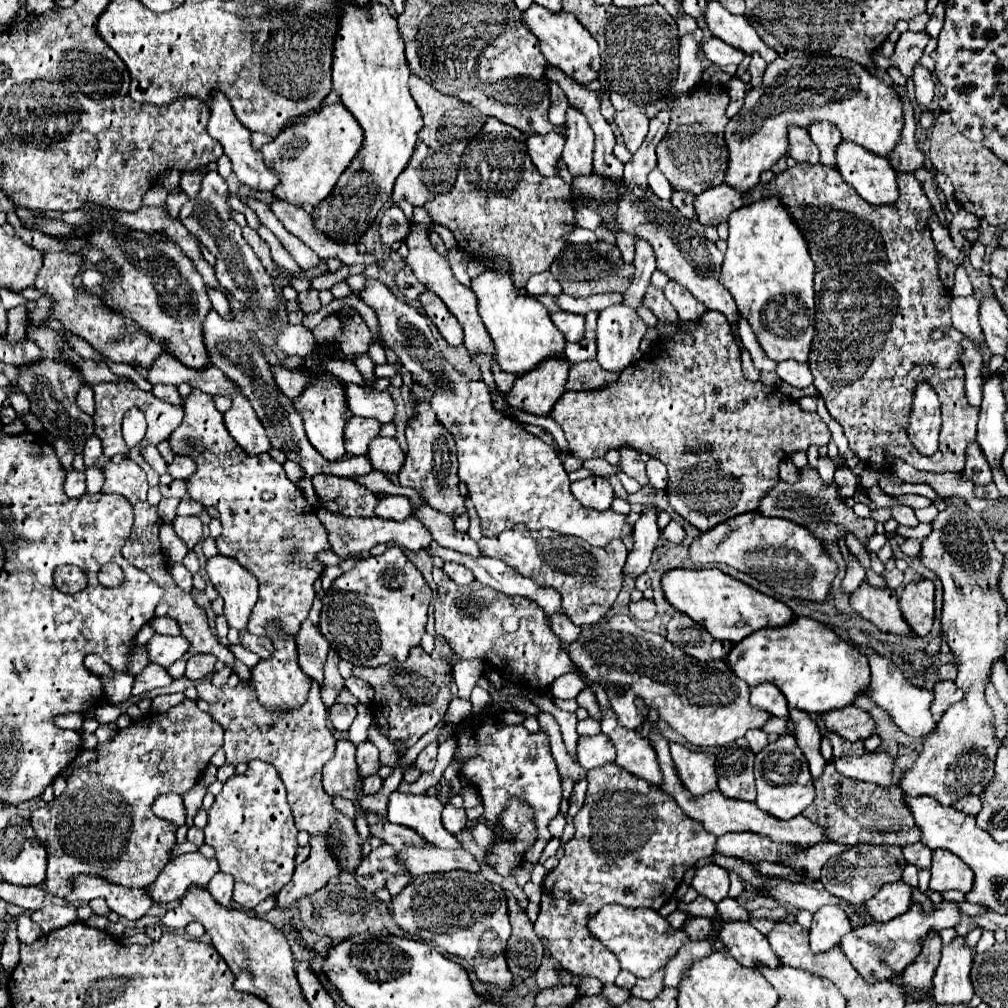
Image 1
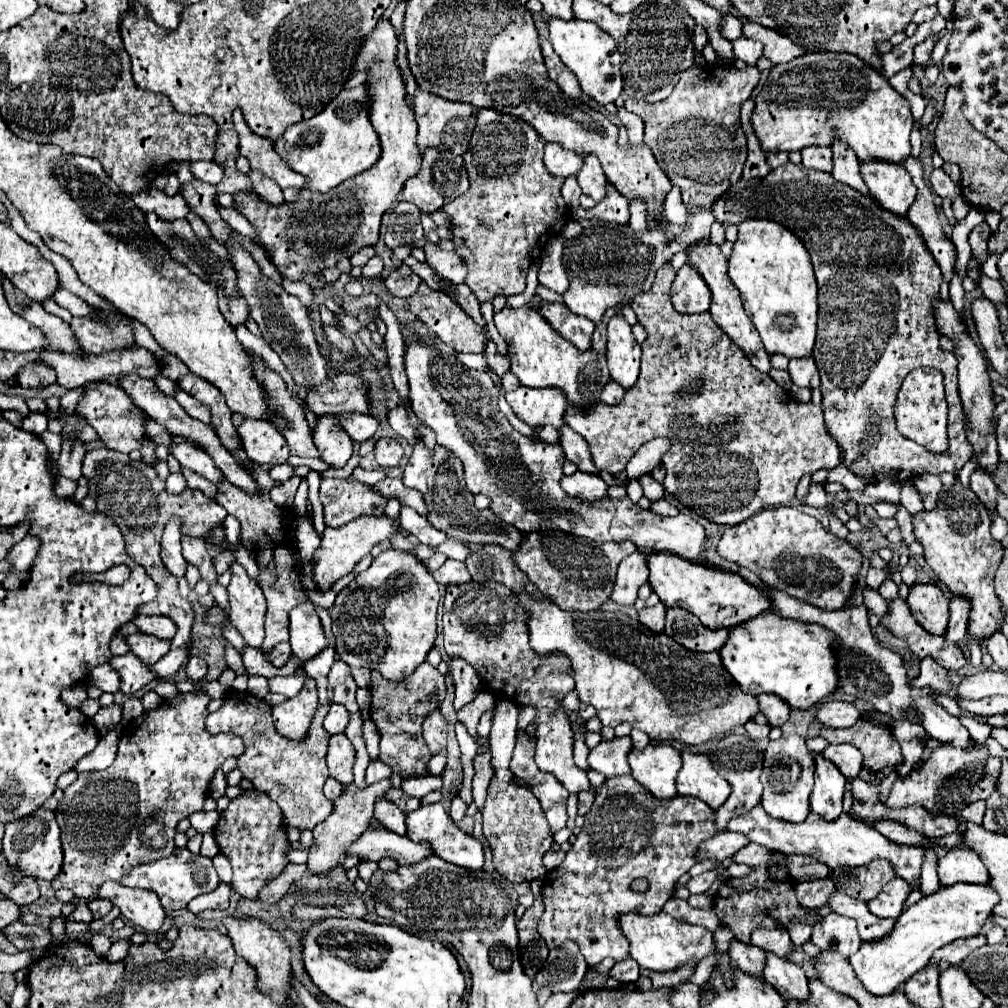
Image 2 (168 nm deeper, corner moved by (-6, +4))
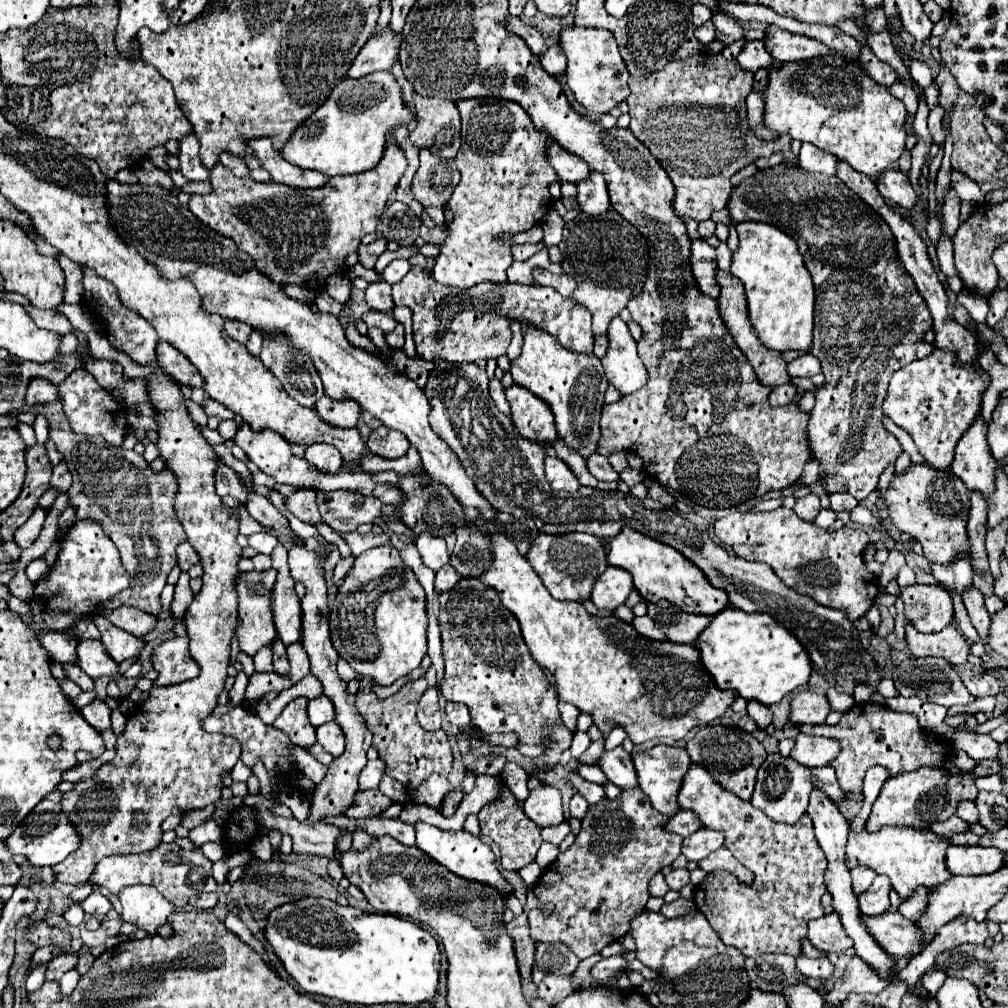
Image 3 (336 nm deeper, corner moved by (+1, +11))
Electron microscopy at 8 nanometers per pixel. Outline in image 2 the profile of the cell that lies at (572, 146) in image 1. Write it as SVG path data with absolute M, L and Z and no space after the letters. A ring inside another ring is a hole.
M596 156L584 158L584 166L582 166L582 170L578 172L576 178L578 178L578 184L580 184L582 192L586 196L590 196L594 202L600 202L606 196L608 178L606 178L606 174L604 174Z

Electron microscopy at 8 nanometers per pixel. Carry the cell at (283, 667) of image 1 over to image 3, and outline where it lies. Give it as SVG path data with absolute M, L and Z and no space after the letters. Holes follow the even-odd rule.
M297 697L293 699L281 715L273 721L273 727L281 729L291 741L299 747L311 747L315 743L315 727L307 721L307 699Z

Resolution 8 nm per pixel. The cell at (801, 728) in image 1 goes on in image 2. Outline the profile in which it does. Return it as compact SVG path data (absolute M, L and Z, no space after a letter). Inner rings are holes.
M816 754L816 784L810 794L810 808L824 820L836 820L842 814L842 794L846 778L830 764Z

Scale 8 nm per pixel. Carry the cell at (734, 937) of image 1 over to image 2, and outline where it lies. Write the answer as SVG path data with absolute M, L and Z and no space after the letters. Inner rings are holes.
M768 952L768 962L764 970L764 978L768 984L772 984L782 998L786 1000L806 1000L810 996L808 990L808 978L804 970L784 958L778 958L776 954Z

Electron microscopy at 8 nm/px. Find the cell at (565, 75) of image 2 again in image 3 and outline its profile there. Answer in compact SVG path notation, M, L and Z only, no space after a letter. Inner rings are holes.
M557 43L551 45L551 47L543 53L541 65L543 65L543 69L545 69L549 75L553 75L553 77L559 77L559 75L565 73L567 59L565 59L565 53L559 49Z

